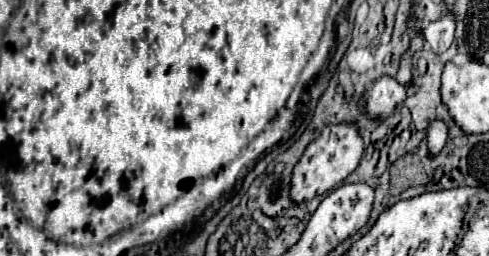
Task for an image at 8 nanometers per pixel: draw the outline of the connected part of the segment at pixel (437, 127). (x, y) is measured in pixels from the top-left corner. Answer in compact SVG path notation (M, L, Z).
M435 118L429 122L427 126L427 146L429 146L429 152L431 154L439 154L443 150L443 146L447 144L447 138L449 138L449 126Z

